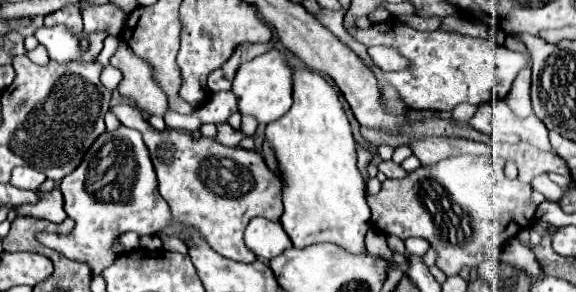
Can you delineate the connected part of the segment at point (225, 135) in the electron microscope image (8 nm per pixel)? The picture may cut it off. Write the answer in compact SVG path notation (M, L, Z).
M216 123L216 129L218 129L218 133L216 133L214 139L216 139L218 143L222 143L222 145L236 147L236 145L244 139L244 135L242 135L240 131L232 129L228 123Z

